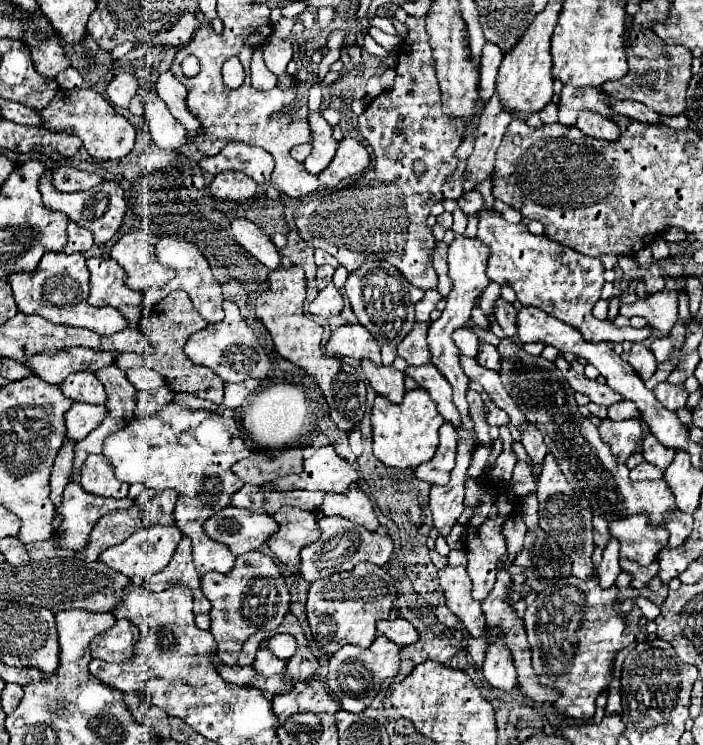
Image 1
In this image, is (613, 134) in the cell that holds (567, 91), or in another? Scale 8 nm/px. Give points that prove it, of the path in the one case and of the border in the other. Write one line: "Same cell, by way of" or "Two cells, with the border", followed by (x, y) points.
Two cells, with the border (576, 127), (577, 117), (582, 110), (591, 110), (601, 114), (604, 118), (613, 119)

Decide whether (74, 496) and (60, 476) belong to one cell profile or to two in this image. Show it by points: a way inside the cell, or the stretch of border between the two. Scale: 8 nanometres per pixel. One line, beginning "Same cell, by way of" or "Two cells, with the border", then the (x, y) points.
Two cells, with the border (55, 508), (60, 507), (65, 487), (71, 481)

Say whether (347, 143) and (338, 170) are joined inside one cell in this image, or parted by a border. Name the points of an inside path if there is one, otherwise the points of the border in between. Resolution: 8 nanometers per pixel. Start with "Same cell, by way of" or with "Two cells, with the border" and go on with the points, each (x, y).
Same cell, by way of (345, 157)

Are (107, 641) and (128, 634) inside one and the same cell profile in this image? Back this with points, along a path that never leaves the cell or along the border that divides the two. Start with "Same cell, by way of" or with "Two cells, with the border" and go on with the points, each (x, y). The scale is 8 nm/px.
Same cell, by way of (118, 642)

